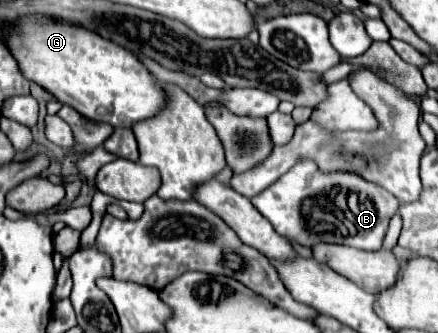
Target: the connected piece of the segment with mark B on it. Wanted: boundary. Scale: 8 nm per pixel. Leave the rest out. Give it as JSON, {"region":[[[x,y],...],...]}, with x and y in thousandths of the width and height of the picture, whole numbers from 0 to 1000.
{"region":[[[683,480],[655,523],[646,523],[628,553],[610,559],[600,577],[573,595],[578,619],[619,667],[628,697],[651,715],[664,715],[701,745],[724,727],[751,733],[788,733],[820,751],[865,751],[874,733],[874,709],[884,697],[893,649],[911,625],[911,601],[884,577],[879,565],[847,553],[829,529],[811,517],[733,517],[715,480]]]}

